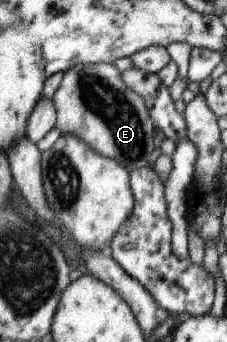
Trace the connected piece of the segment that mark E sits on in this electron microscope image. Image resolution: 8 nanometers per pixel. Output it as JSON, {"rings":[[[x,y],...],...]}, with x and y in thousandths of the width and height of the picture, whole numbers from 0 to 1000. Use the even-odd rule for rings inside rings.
{"rings":[[[502,184],[348,187],[282,213],[260,260],[225,289],[247,319],[247,371],[269,395],[317,395],[401,442],[489,462],[551,494],[595,500],[652,488],[656,459],[687,436],[674,386],[687,380],[634,295],[573,263],[542,237],[537,213]]]}

